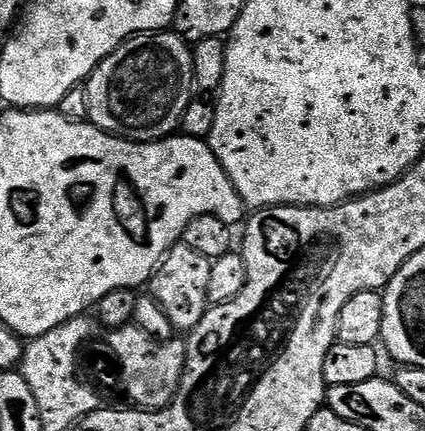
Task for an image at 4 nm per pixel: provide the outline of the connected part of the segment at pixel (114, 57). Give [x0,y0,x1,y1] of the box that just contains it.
[85,31,196,141]

